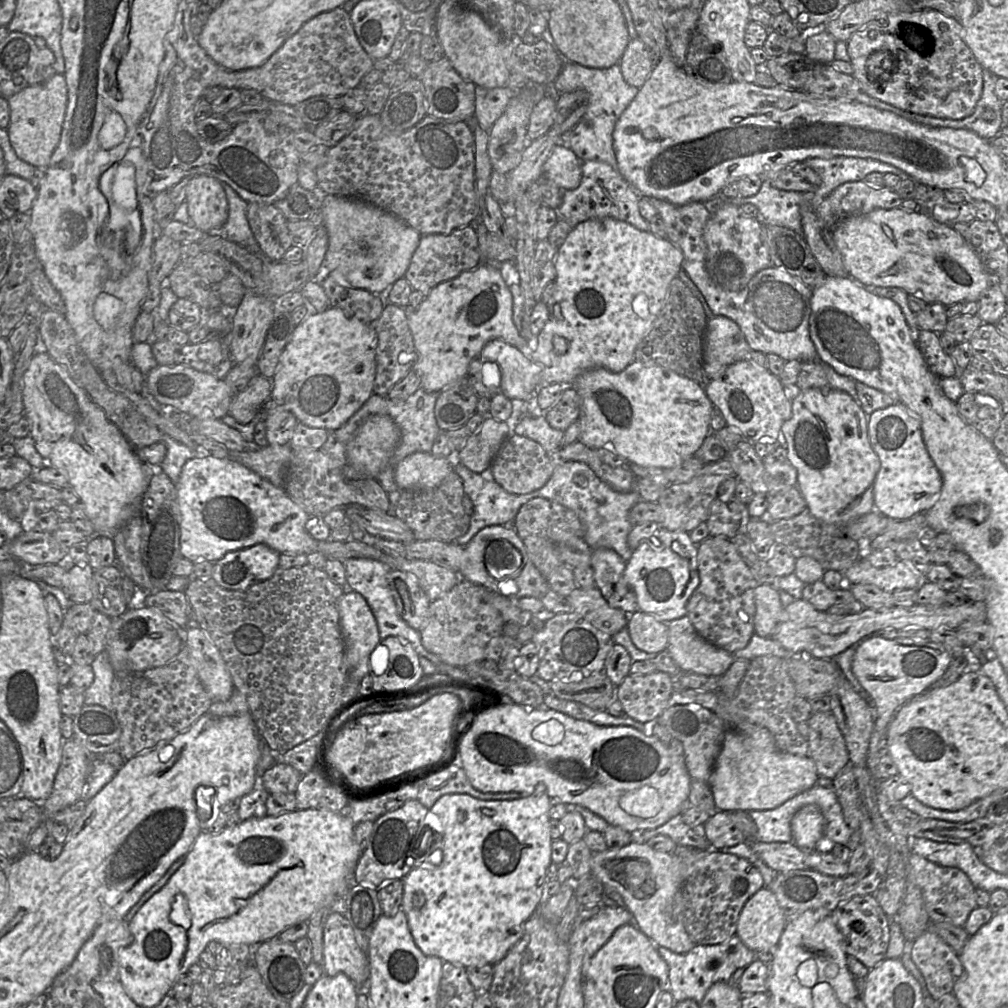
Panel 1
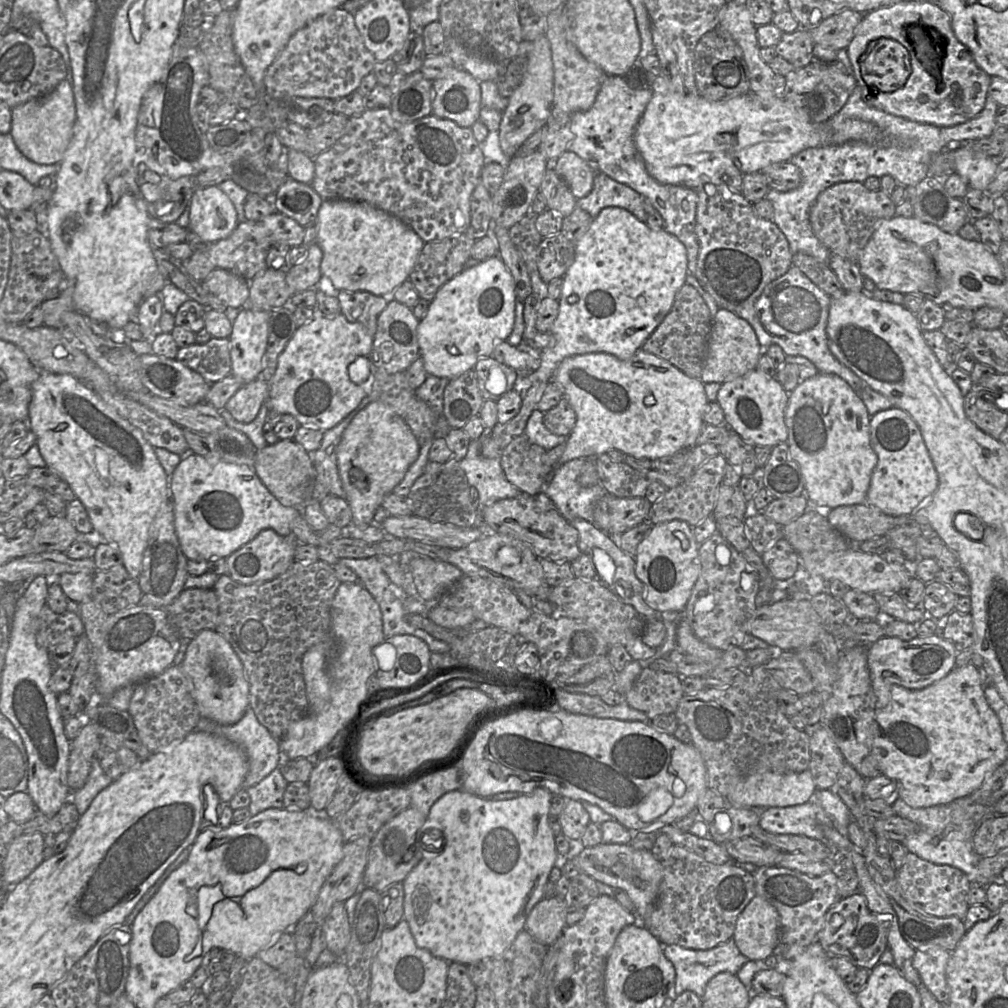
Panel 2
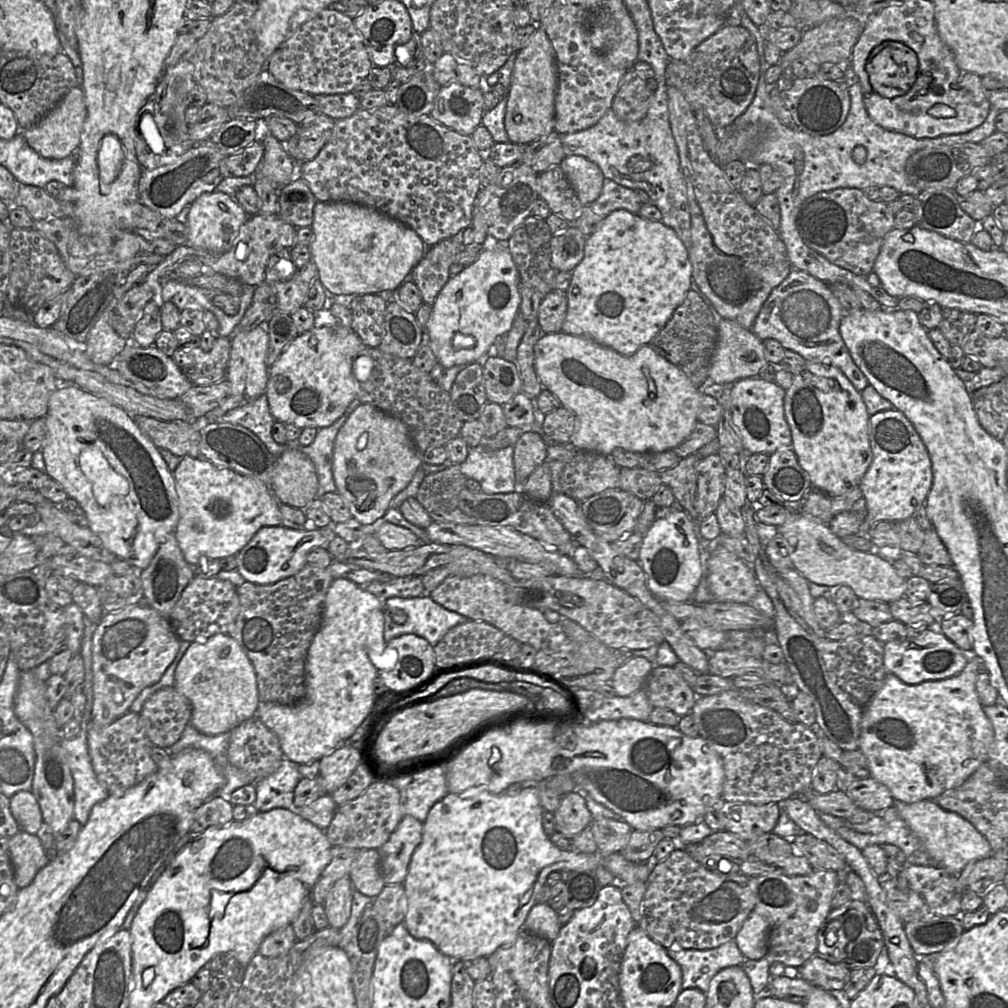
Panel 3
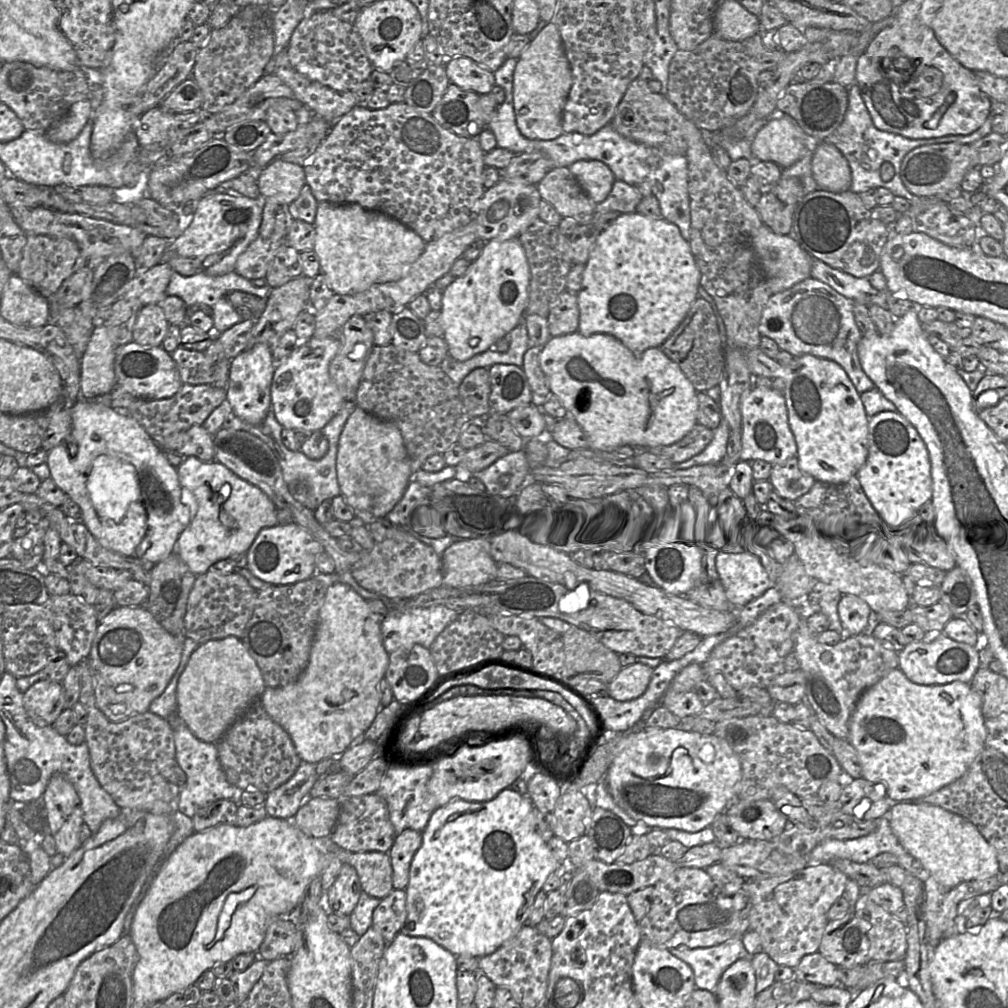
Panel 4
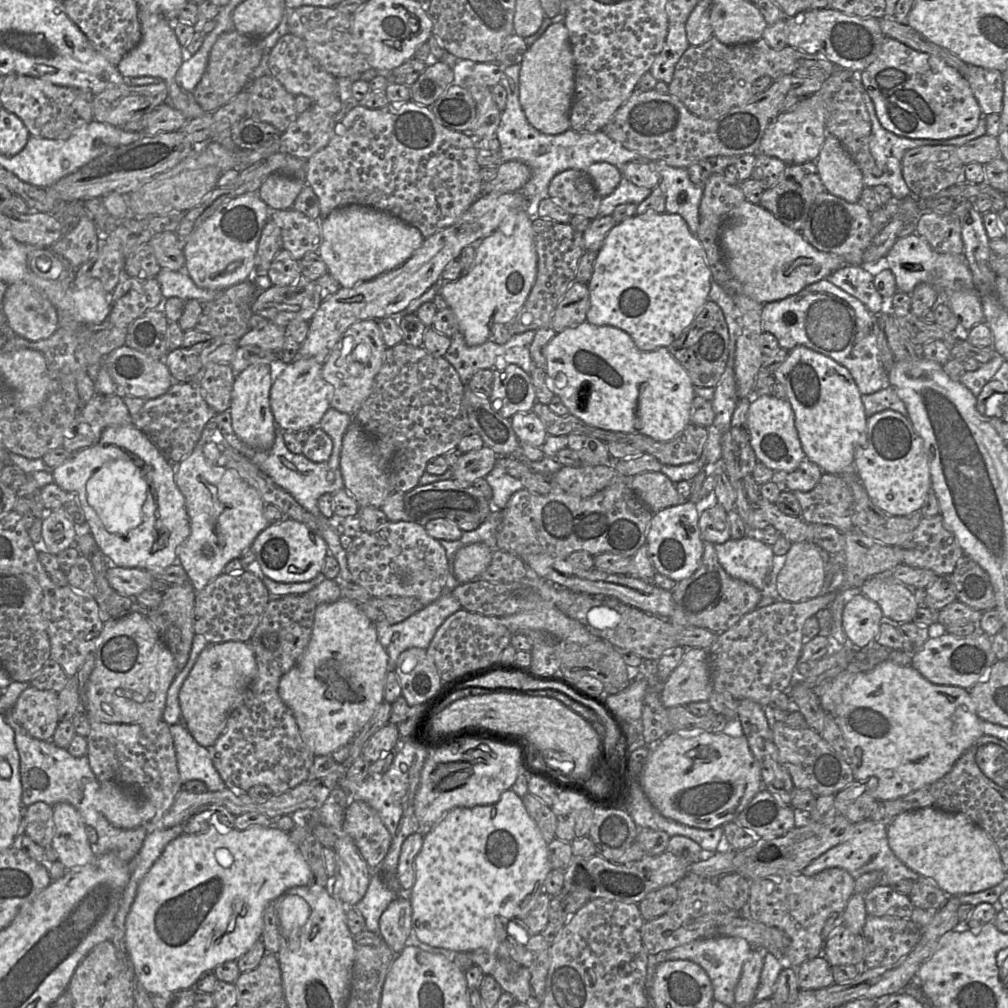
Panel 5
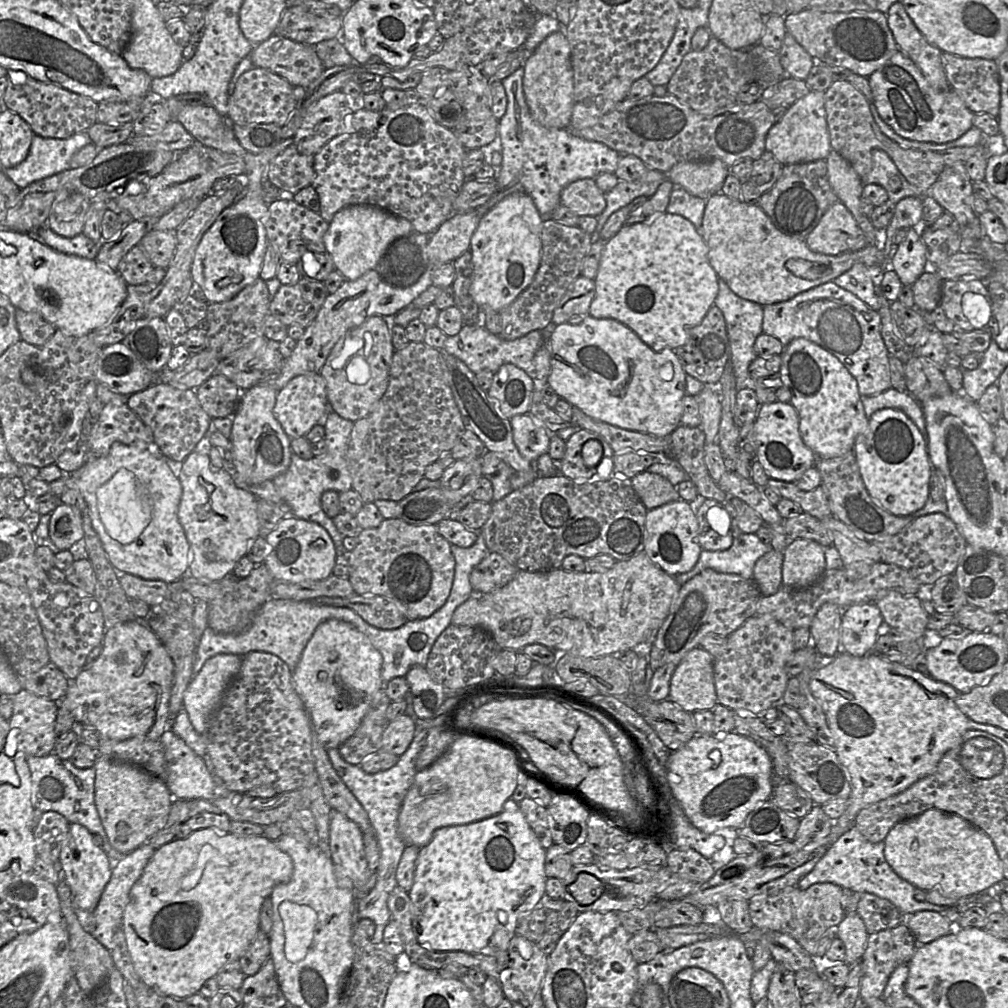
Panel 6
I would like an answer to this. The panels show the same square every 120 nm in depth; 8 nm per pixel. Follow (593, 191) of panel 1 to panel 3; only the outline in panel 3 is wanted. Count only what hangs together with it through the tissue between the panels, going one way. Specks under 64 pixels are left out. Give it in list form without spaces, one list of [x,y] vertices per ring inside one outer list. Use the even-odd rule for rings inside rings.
[[[610,178],[604,179],[600,196],[589,204],[595,213],[602,216],[607,216],[618,209],[638,214],[642,205],[635,189],[618,184]]]

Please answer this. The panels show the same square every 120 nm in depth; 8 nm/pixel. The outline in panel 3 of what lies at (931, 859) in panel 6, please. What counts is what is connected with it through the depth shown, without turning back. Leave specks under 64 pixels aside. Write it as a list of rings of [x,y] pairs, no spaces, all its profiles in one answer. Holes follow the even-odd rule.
[[[933,800],[915,803],[896,801],[893,806],[901,819],[921,841],[934,863],[951,874],[959,875],[968,863],[993,855],[987,839],[968,820],[943,809]]]

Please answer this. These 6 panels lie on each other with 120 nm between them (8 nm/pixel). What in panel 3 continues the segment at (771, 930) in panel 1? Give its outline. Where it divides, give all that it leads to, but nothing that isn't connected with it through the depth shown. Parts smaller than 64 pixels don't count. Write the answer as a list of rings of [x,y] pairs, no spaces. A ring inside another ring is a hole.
[[[752,910],[734,938],[746,959],[759,960],[767,956],[768,931],[766,919]]]

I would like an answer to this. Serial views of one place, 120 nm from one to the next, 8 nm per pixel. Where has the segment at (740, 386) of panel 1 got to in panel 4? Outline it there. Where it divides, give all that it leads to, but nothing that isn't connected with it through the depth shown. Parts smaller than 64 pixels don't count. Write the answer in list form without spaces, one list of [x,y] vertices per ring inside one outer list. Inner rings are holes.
[[[755,386],[743,393],[740,409],[742,415],[740,461],[763,460],[777,465],[797,456],[797,443],[789,425],[788,410],[783,394],[774,388]]]

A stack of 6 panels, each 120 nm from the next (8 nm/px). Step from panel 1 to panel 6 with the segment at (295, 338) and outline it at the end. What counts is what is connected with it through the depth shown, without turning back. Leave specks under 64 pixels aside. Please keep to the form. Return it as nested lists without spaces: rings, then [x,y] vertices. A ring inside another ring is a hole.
[[[316,373],[291,379],[277,392],[273,411],[291,439],[305,437],[329,411],[324,378]]]

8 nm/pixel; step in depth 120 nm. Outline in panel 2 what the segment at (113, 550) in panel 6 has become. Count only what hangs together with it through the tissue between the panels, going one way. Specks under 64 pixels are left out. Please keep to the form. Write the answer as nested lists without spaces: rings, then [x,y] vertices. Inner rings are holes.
[[[41,372],[39,378],[32,384],[32,397],[29,403],[29,416],[27,423],[29,430],[36,436],[36,443],[39,447],[39,452],[45,461],[46,466],[55,472],[62,481],[66,482],[70,486],[76,498],[85,507],[93,526],[92,533],[96,535],[97,542],[104,541],[115,546],[121,554],[122,565],[125,567],[131,578],[138,579],[142,567],[143,553],[148,545],[149,528],[162,503],[171,499],[170,478],[161,466],[155,454],[154,447],[144,438],[140,429],[120,416],[118,412],[104,402],[93,389],[69,374]]]

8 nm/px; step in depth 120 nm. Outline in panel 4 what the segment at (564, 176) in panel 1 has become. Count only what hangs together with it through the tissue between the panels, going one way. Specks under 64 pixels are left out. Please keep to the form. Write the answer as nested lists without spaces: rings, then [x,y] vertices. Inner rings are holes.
[[[579,160],[568,168],[595,203],[600,203],[608,197],[616,180],[611,169],[599,160]]]

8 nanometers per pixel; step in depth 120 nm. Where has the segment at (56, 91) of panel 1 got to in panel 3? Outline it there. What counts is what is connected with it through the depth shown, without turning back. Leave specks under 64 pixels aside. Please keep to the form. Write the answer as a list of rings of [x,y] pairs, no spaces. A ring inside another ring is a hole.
[[[81,86],[72,88],[37,125],[20,129],[28,145],[47,159],[63,159],[74,154],[80,144],[83,125],[87,114],[84,91]]]

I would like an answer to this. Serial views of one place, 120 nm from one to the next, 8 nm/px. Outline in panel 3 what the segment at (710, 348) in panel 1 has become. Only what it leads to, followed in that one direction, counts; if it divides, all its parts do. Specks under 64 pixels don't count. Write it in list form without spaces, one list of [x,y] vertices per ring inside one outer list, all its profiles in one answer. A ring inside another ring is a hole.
[[[722,319],[718,324],[718,338],[709,369],[707,385],[734,384],[738,380],[758,377],[761,369],[768,364],[764,344],[755,333],[735,321]]]

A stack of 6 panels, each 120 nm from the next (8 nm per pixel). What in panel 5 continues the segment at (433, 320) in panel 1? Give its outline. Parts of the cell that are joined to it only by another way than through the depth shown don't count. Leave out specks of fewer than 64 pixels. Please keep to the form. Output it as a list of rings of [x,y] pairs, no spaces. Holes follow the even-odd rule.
[[[525,211],[510,212],[491,235],[483,238],[478,243],[471,244],[470,246],[475,246],[475,258],[471,269],[462,273],[456,281],[443,282],[438,294],[444,298],[448,304],[448,308],[450,308],[456,315],[459,324],[459,332],[463,334],[466,344],[468,346],[478,346],[490,339],[492,328],[496,324],[507,324],[518,314],[536,281],[538,257],[535,248],[532,219]]]

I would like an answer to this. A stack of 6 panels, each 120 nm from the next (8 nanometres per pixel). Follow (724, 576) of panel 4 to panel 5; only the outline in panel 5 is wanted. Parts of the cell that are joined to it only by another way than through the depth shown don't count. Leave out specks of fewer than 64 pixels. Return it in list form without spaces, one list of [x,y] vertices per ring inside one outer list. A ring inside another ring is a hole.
[[[744,536],[715,544],[721,567],[732,578],[743,580],[760,591],[768,591],[768,576],[773,568],[772,546],[757,537]]]

